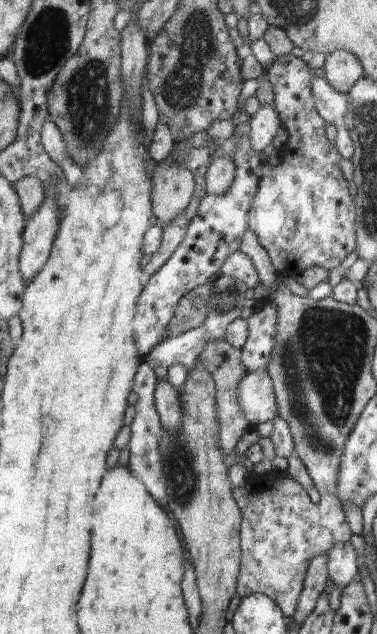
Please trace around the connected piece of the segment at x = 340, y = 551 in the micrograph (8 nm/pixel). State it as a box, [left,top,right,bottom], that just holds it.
[326,541,358,586]

